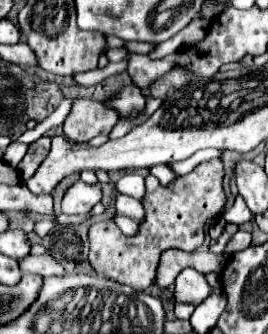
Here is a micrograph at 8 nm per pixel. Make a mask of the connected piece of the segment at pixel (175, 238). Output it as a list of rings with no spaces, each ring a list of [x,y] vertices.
[[[221,158],[201,162],[193,172],[177,176],[167,186],[161,186],[155,176],[147,176],[145,196],[141,200],[145,208],[145,218],[141,222],[139,232],[133,238],[123,236],[115,224],[97,222],[89,228],[89,242],[91,242],[89,260],[95,272],[103,278],[127,284],[137,290],[149,288],[155,282],[163,250],[177,248],[193,252],[203,244],[207,222],[211,218],[217,218],[227,202],[223,190],[223,176],[225,176],[225,166]]]

